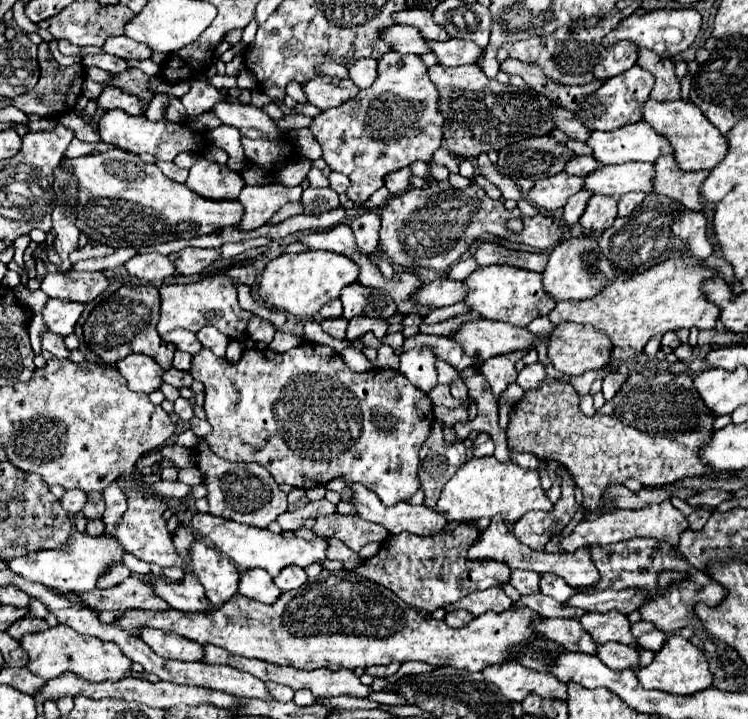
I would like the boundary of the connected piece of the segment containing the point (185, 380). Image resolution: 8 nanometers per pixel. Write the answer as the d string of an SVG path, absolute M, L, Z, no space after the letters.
M169 368L165 374L163 374L163 382L175 386L175 388L183 388L183 386L191 386L193 378L189 372L183 372L183 370L177 370L177 368Z

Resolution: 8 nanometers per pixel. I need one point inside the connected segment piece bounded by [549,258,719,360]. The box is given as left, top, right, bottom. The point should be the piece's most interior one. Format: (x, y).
(666, 297)

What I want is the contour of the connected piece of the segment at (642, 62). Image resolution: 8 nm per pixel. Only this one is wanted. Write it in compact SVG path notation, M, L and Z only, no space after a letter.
M643 48L643 50L639 50L637 64L655 76L655 86L651 90L651 98L655 98L659 102L679 100L679 82L675 78L675 64L669 58Z

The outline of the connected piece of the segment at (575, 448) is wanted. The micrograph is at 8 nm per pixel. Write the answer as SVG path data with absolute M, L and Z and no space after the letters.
M631 374L611 402L605 402L595 416L585 416L579 408L577 392L571 384L547 378L539 390L525 392L511 408L507 442L515 452L535 454L539 460L555 460L569 468L575 484L583 492L583 508L595 510L601 506L601 494L609 484L623 484L627 478L639 480L643 486L663 486L687 476L727 476L729 472L713 472L699 462L697 450L711 438L713 416L699 400L691 376L675 374Z

